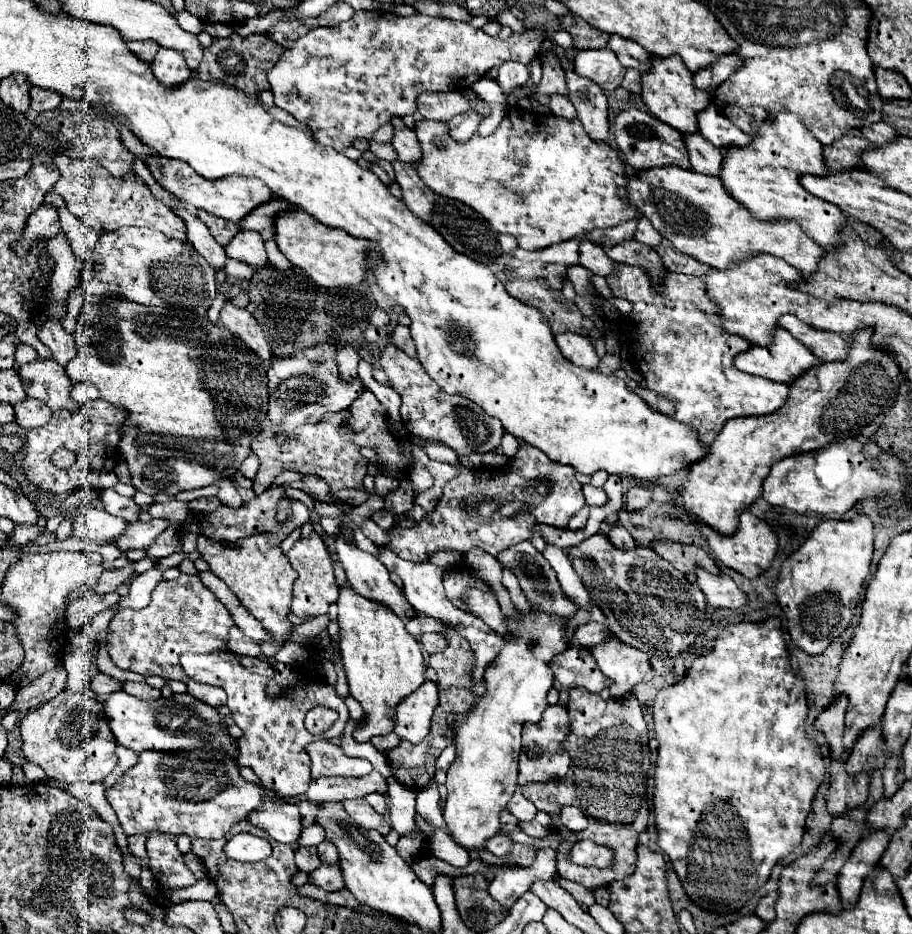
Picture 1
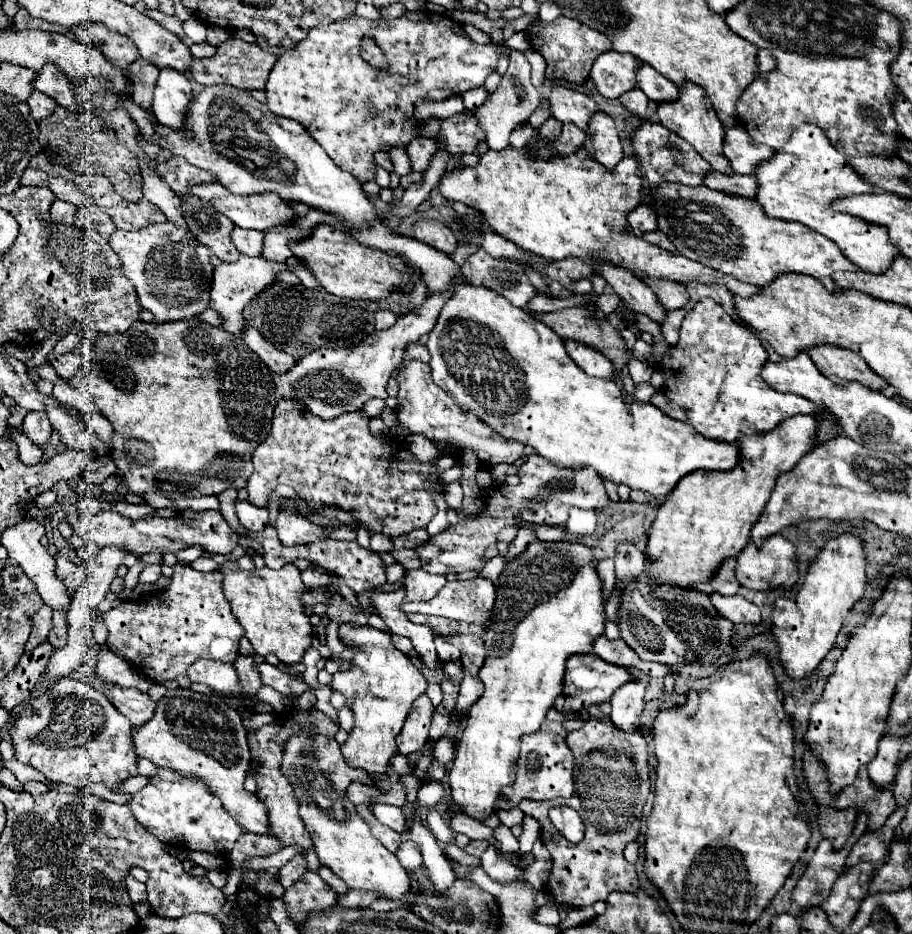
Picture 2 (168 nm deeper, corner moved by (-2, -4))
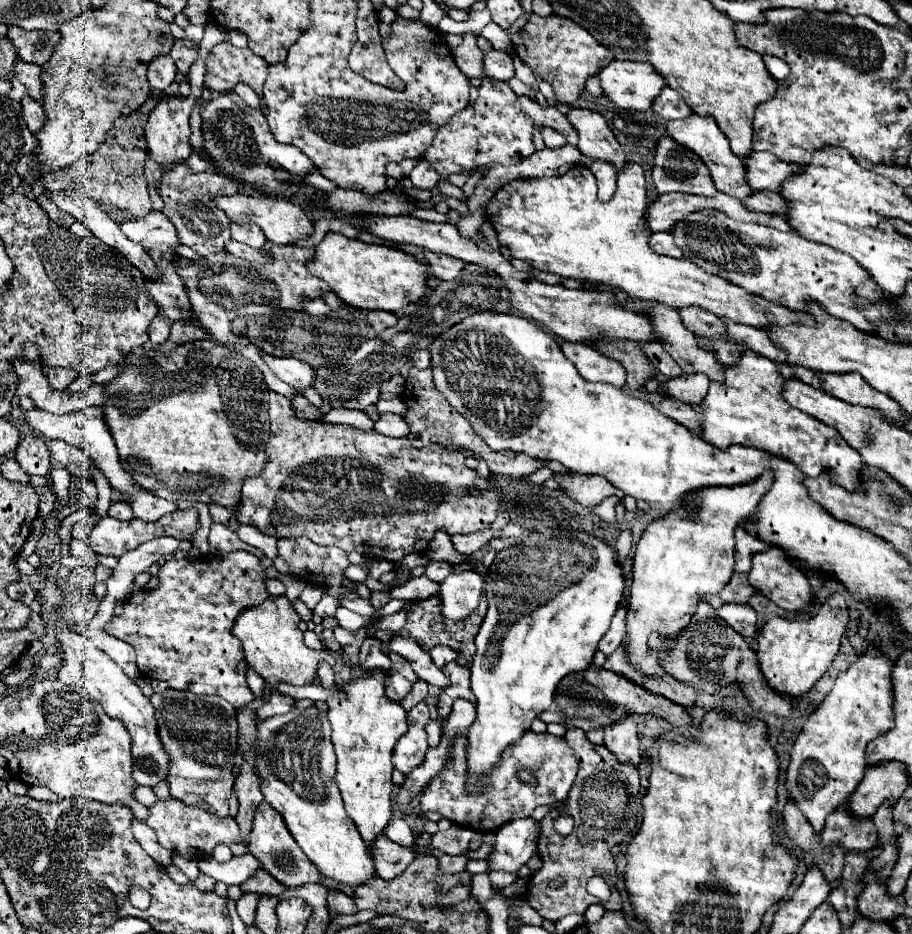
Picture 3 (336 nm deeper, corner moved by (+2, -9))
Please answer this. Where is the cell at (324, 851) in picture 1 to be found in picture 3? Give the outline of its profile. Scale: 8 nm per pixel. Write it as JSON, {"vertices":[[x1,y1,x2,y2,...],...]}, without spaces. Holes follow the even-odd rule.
{"vertices":[[330,889,328,891,328,909,330,909,332,915,354,915,358,911,352,897,348,897,340,889]]}

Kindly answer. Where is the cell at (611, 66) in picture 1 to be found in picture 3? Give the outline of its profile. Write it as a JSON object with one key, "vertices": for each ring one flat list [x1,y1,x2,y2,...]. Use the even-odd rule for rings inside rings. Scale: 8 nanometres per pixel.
{"vertices":[[618,61,600,69,598,73,604,95,620,109,646,111,652,99,658,97,660,89,666,85,664,77,656,73,650,63]]}

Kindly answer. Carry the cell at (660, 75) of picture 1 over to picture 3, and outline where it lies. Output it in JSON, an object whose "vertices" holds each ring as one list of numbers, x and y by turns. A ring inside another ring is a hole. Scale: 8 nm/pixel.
{"vertices":[[692,113,692,115,688,115,686,119,680,119,680,121,668,121,666,131,674,141,678,141,686,149,694,151,704,161,704,165,710,169,710,175,712,175,718,191,722,191,730,197,736,197,736,199,744,199,744,197,748,197,748,193,752,193,750,185,744,179,744,163,742,163,740,157,736,157,732,153,732,149,728,145,728,139,718,129,714,117]]}

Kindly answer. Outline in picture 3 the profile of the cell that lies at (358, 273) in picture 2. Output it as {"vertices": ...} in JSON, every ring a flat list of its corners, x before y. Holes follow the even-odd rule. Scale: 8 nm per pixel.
{"vertices":[[326,233,322,243,316,245,312,261,308,261,308,271,324,279,346,305,358,309,400,311,426,293,426,267,414,257,392,245,362,243,360,239,348,239,342,233]]}

